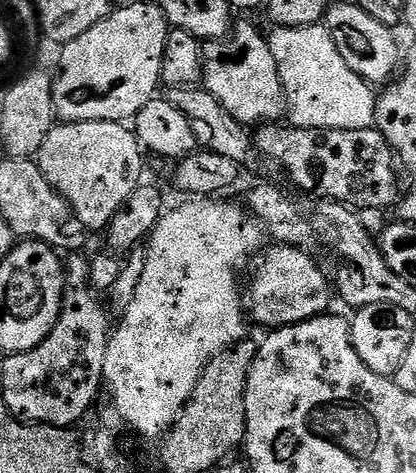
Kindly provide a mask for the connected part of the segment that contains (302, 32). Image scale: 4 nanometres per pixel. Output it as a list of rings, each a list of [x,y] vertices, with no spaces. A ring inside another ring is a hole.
[[[324,24],[274,28],[267,40],[279,67],[287,117],[299,129],[371,129],[377,119],[374,86],[364,81],[339,55],[335,39]],[[374,89],[374,93],[373,93]]]

